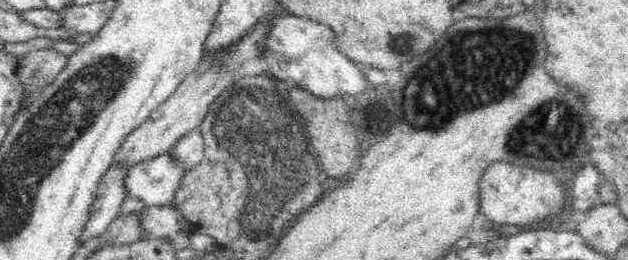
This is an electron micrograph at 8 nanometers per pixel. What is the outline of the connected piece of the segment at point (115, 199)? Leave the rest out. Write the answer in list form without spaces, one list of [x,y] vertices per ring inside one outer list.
[[[112,164],[103,175],[103,179],[97,187],[97,198],[91,205],[89,221],[81,233],[79,240],[85,243],[87,239],[96,238],[107,231],[110,223],[115,221],[121,205],[125,201],[125,177],[127,177],[127,166]]]

